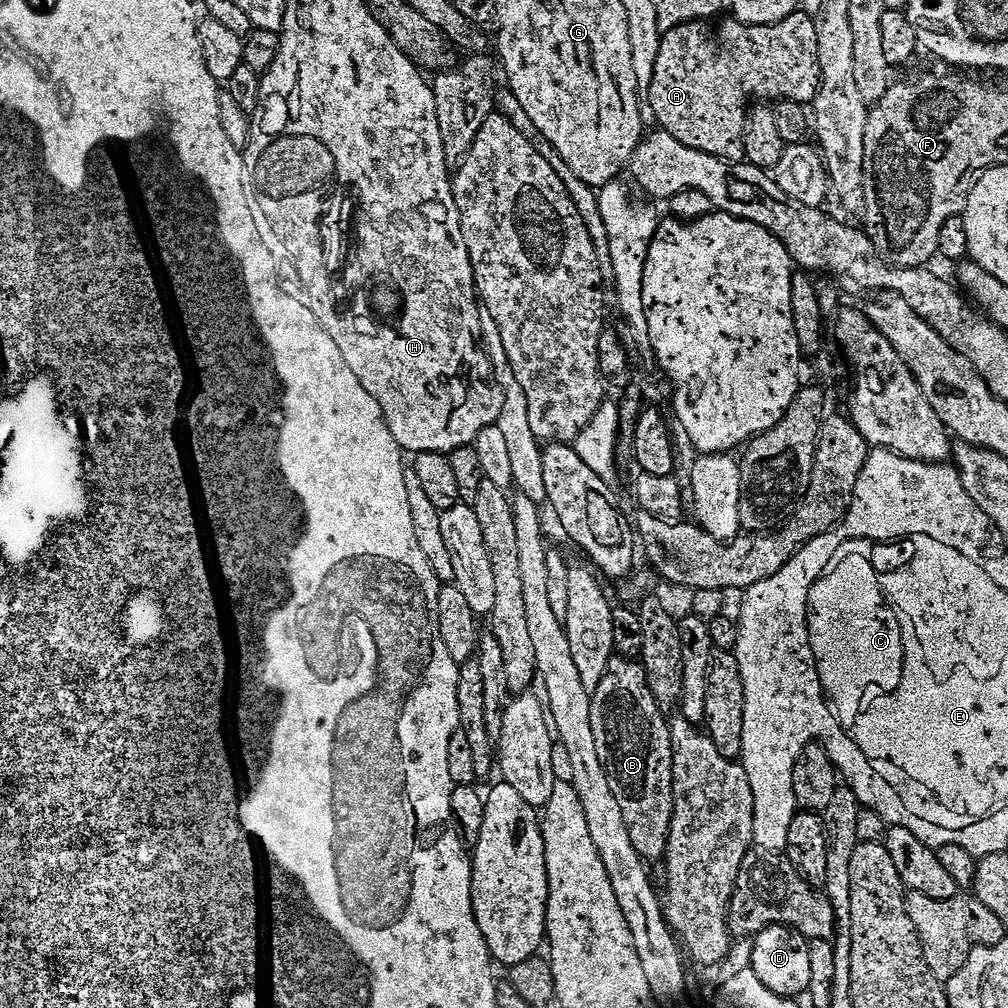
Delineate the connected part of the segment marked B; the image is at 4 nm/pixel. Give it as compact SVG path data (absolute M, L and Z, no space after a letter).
M619 654L613 655L608 675L602 678L598 690L592 693L590 726L594 729L594 742L598 742L598 758L602 758L602 766L610 778L610 790L614 790L614 798L618 798L618 806L622 806L622 818L626 818L626 826L630 830L630 842L634 842L634 850L638 850L638 854L648 862L659 861L667 851L668 834L672 821L672 730L669 721L667 719L664 721L663 715L665 716L665 713L648 685L648 672L643 663L626 662L625 657Z

